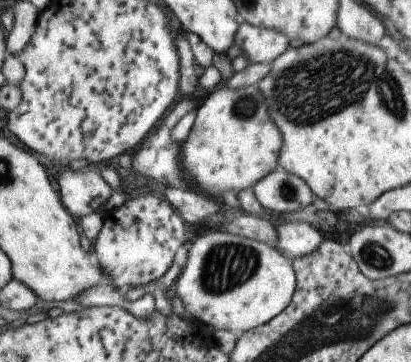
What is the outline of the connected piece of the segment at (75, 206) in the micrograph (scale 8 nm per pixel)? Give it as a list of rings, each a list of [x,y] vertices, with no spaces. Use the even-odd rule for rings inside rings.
[[[100,167],[88,172],[66,168],[59,178],[59,190],[64,205],[77,219],[110,211],[107,204],[117,192],[117,189],[114,190],[105,182]]]

